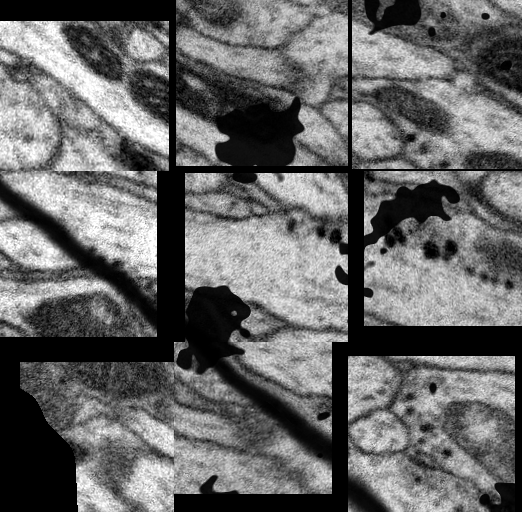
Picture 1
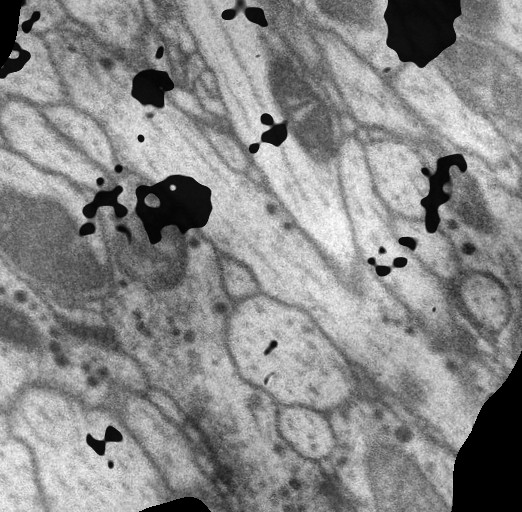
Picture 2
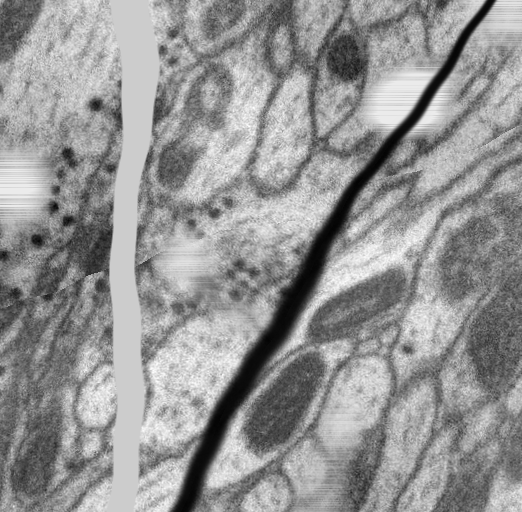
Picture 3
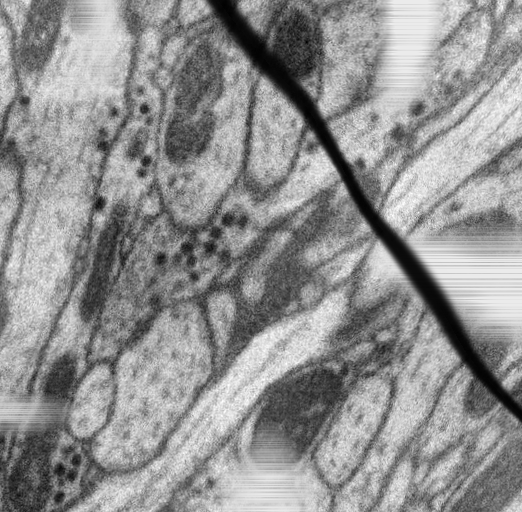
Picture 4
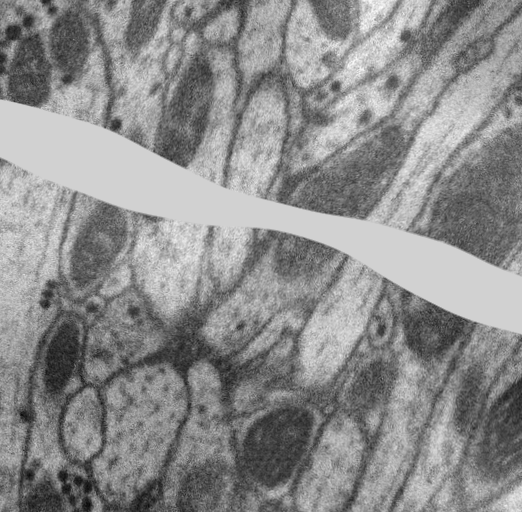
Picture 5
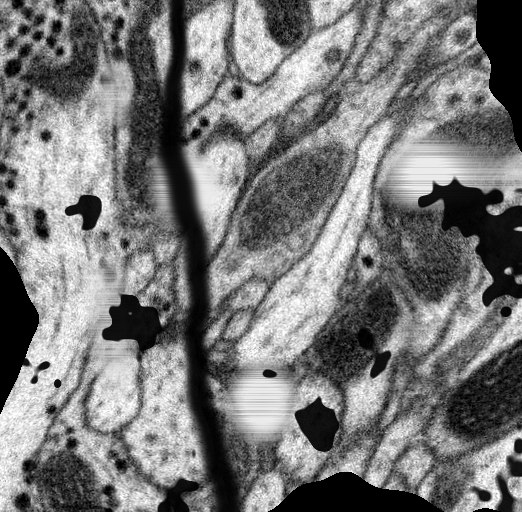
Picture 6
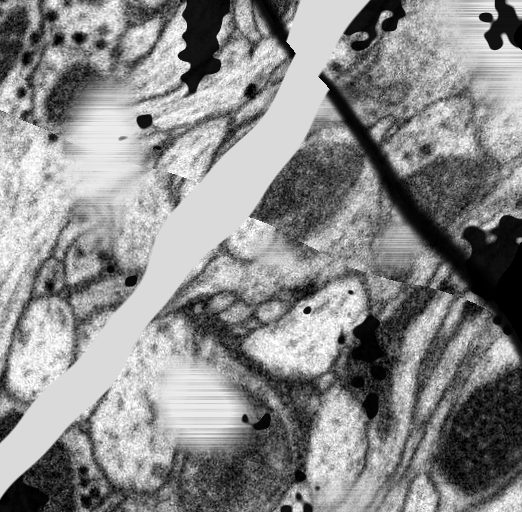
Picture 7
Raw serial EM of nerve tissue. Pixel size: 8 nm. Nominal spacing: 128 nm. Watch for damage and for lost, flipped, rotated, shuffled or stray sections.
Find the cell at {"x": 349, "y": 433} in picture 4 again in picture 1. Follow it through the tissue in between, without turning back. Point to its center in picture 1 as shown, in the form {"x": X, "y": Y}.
{"x": 371, "y": 135}

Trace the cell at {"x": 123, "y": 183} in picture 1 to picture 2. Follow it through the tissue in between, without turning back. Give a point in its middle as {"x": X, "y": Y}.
{"x": 226, "y": 145}

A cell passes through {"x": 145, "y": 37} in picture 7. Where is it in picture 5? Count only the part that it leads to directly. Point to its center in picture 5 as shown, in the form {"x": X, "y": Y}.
{"x": 221, "y": 28}

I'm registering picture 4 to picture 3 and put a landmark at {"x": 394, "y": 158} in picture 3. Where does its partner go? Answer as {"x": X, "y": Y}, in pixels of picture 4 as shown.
{"x": 388, "y": 175}

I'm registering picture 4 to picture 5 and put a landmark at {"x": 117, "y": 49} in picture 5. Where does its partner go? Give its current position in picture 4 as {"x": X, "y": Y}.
{"x": 123, "y": 49}

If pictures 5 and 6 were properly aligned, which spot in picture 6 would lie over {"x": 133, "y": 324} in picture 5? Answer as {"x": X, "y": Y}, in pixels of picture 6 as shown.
{"x": 170, "y": 276}

